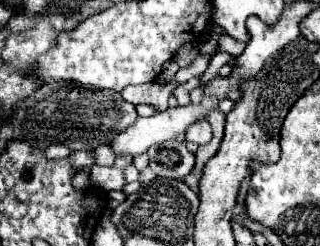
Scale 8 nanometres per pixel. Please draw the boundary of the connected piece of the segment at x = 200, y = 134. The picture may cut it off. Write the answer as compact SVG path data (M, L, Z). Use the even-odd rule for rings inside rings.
M208 120L206 122L196 122L194 126L190 126L190 130L186 130L186 140L194 142L198 146L208 144L210 138L212 138L212 128L210 128Z

